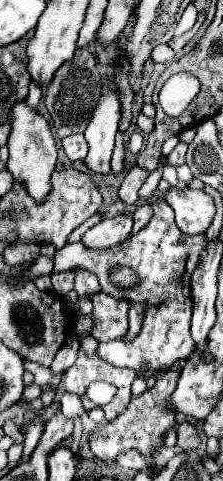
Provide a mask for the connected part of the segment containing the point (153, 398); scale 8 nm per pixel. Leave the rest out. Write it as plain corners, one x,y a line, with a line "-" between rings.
151,370
151,372
145,372
143,378
157,378
155,380
155,388
153,390
147,390
143,392
139,398
131,400
127,410
123,414
119,414
115,420
107,422
107,424
99,424
91,430
91,434
87,436
87,442
89,442
89,448
91,452
103,460
105,464
113,464
115,458
129,450
129,448
135,448
139,450
147,460
151,460
151,450
155,446
161,446
161,434
173,426
173,420
175,416
171,416
171,412
167,412
163,408
163,400
167,400
167,396
171,396
171,392
175,390
175,380
179,378
179,372
173,372
173,370
167,370
167,372
161,372
161,370

